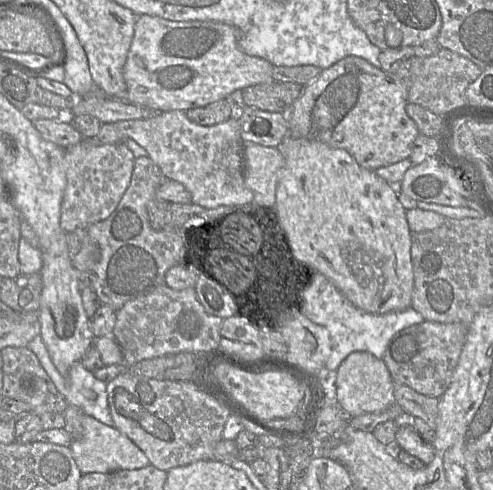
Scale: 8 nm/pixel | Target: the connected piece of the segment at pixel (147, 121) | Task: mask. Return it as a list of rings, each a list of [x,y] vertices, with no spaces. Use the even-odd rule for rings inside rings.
[[[172,110],[113,125],[121,140],[132,139],[147,151],[166,179],[181,183],[191,193],[193,204],[216,208],[253,203],[254,194],[244,180],[244,140],[238,120],[230,118],[213,126],[201,126],[190,121],[186,112]]]

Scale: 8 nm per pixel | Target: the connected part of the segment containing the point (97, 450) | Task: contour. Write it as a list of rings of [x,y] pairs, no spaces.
[[[86,414],[83,415],[81,422],[81,437],[74,438],[69,446],[72,457],[81,474],[138,469],[150,464],[147,456],[125,434],[114,426],[107,426]]]

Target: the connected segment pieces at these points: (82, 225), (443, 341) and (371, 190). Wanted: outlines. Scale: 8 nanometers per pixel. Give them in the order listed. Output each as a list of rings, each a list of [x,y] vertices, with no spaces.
[[[84,139],[64,149],[67,185],[61,201],[60,227],[69,233],[87,229],[115,210],[130,184],[135,157],[122,141],[95,145]]]
[[[423,321],[398,332],[388,343],[383,360],[395,382],[439,399],[448,389],[466,341],[468,327],[461,323]]]
[[[287,135],[280,145],[280,151],[284,157],[284,166],[277,183],[274,212],[294,257],[309,266],[312,272],[319,272],[325,275],[354,306],[365,312],[384,314],[393,311],[403,311],[411,307],[414,287],[411,259],[411,231],[406,219],[406,210],[398,199],[398,188],[379,177],[375,171],[360,166],[346,150],[333,148],[321,141],[294,138]]]

